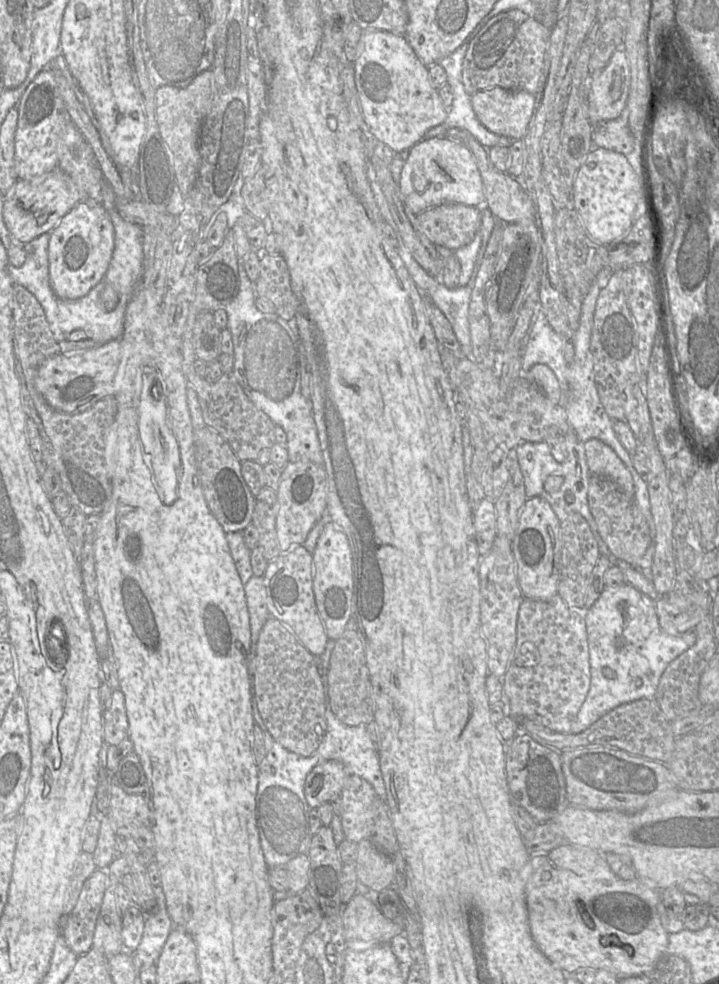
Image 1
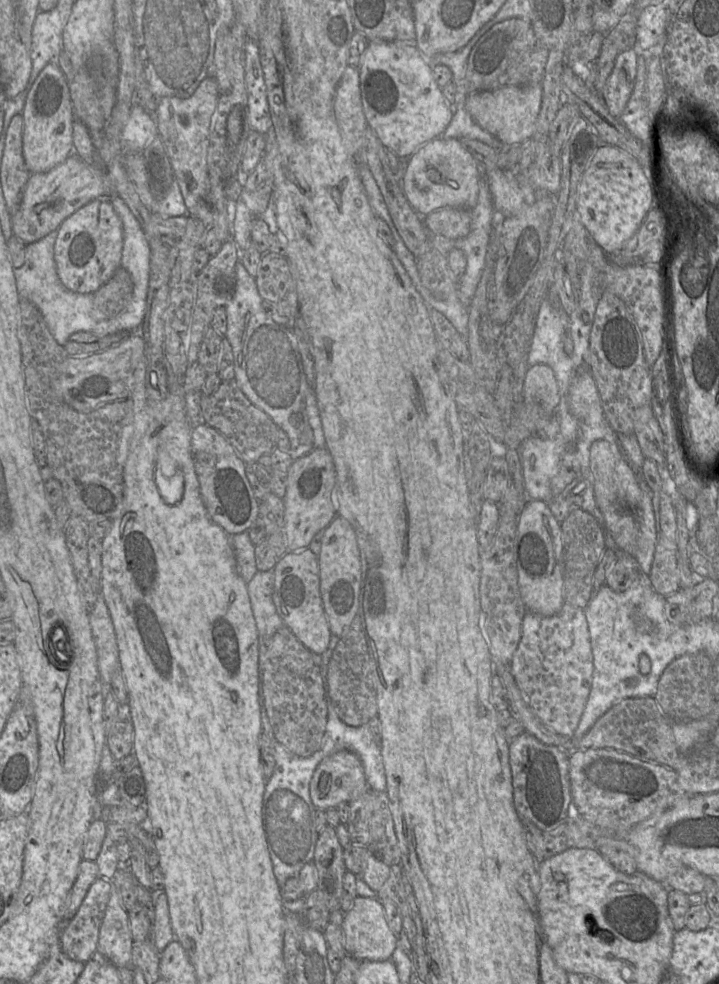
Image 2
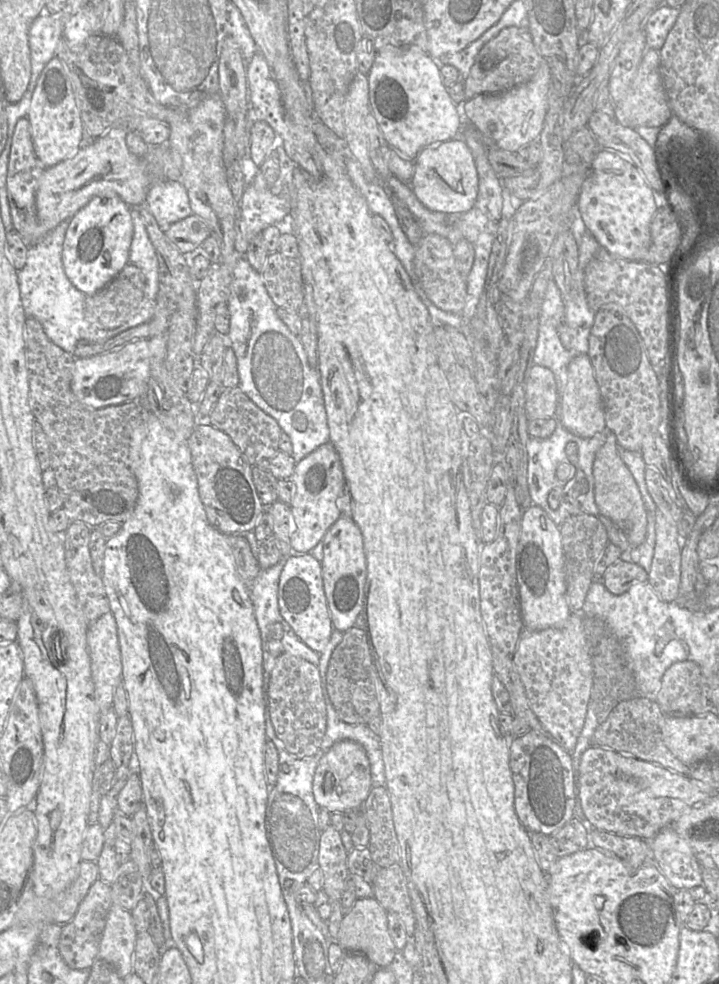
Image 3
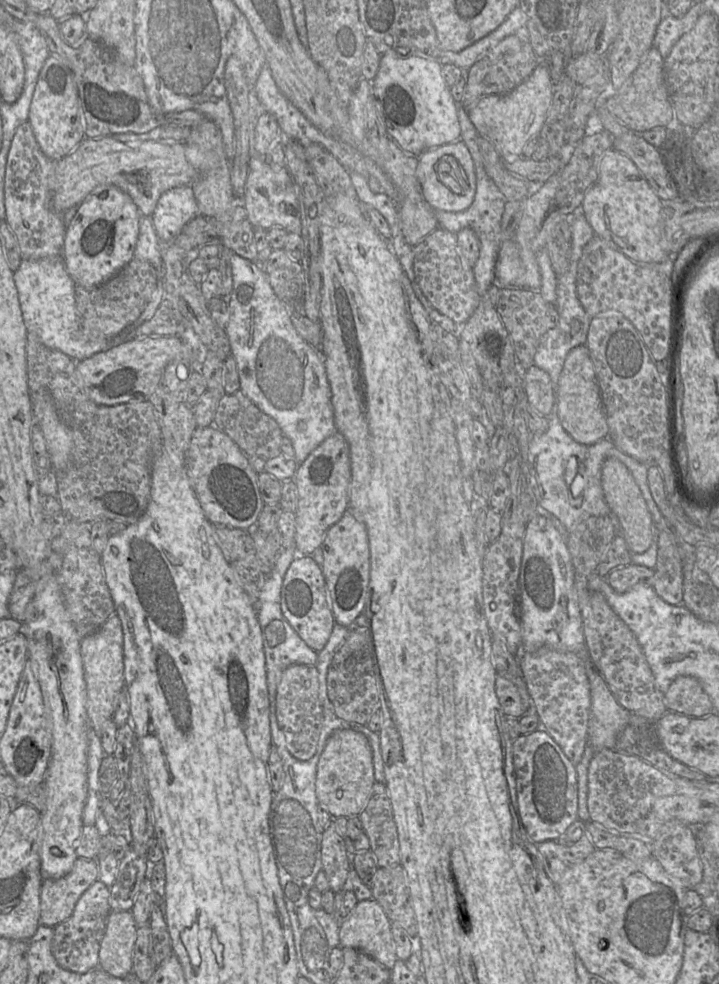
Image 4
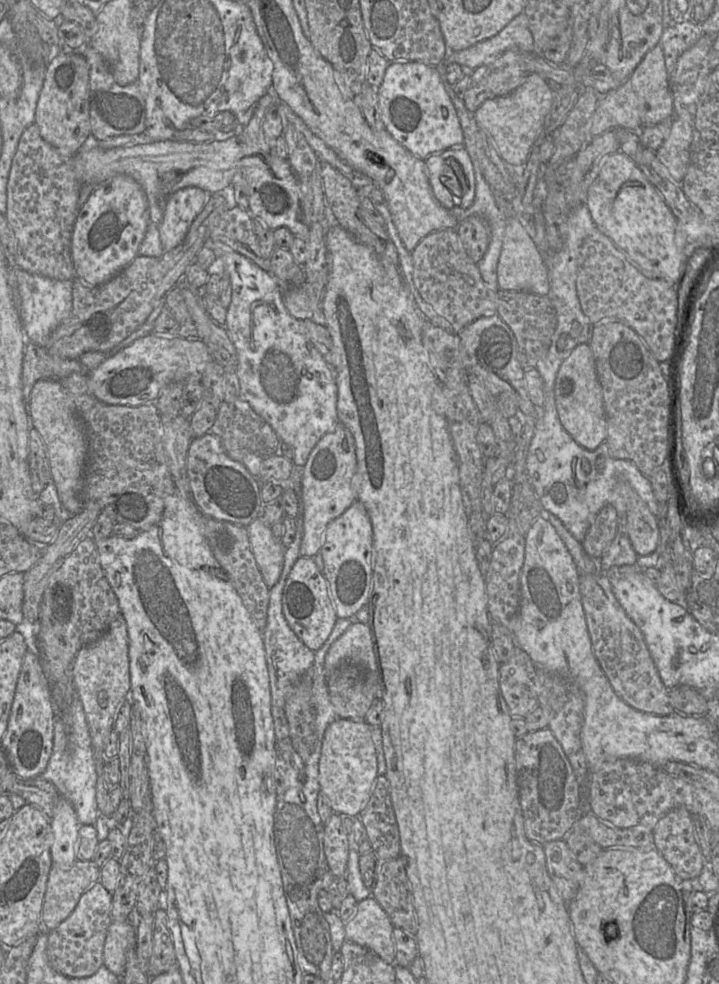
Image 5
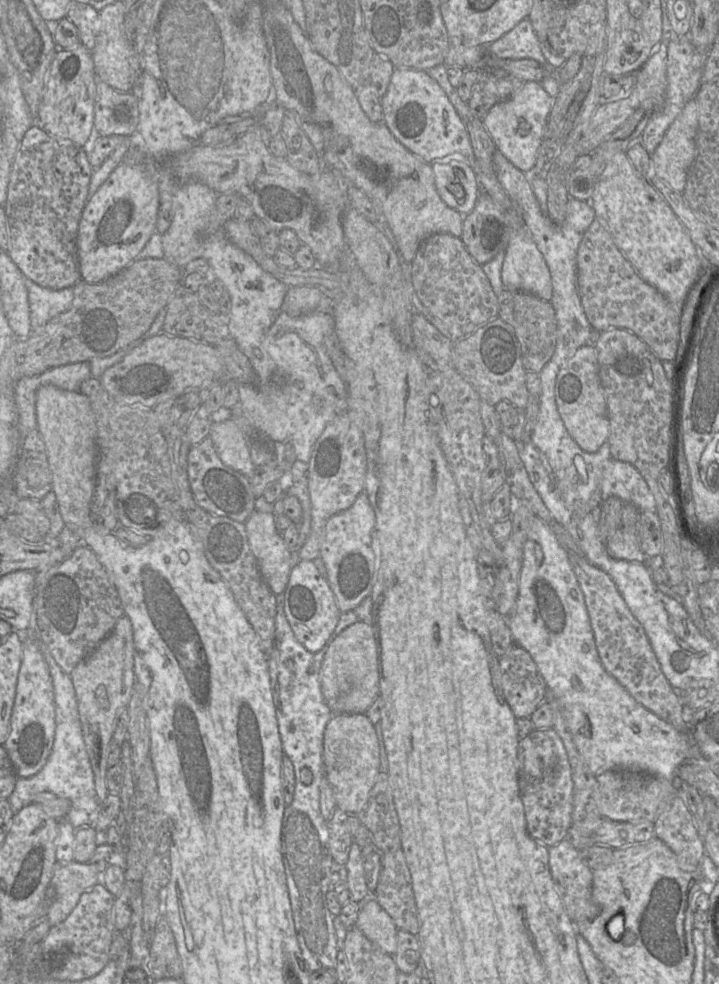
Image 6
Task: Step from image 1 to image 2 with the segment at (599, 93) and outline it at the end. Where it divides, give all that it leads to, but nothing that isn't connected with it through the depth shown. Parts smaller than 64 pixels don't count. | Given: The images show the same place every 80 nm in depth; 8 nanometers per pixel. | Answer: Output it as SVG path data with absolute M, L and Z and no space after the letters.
M634 48L620 52L602 90L601 97L615 118L623 113L633 91L639 54L640 51Z

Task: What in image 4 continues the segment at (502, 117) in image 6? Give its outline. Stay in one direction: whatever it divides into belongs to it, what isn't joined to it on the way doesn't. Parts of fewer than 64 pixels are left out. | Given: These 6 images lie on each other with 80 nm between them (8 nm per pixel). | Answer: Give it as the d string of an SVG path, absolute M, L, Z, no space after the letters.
M543 59L515 89L506 94L489 95L481 98L468 115L478 133L487 138L502 158L522 155L527 141L539 135L552 102L553 81L548 65Z

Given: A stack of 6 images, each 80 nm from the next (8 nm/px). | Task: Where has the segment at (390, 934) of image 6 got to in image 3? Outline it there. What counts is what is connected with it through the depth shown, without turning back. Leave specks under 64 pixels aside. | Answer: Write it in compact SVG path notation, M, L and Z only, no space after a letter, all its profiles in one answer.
M358 898L341 922L336 942L346 951L364 955L379 968L389 968L397 949L388 931L387 912L374 898Z

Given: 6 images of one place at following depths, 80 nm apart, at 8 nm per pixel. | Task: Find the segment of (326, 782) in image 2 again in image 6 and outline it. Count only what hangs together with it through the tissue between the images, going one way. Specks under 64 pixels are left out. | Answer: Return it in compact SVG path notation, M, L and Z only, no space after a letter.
M333 714L324 731L323 765L337 808L357 815L365 805L380 773L380 749L374 724L366 714Z

